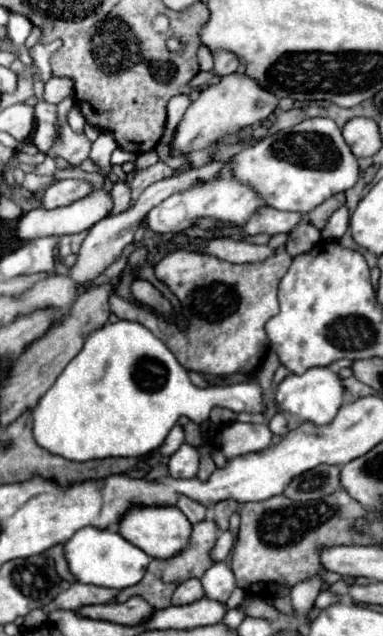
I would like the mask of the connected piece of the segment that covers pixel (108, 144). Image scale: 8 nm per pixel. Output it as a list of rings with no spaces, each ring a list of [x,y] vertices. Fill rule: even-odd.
[[[105,133],[105,135],[101,135],[98,139],[92,144],[91,152],[89,158],[91,161],[95,161],[95,163],[101,163],[101,173],[103,175],[107,175],[109,173],[109,157],[111,157],[111,153],[117,149],[117,143],[115,143],[115,139],[109,135],[109,133]]]

